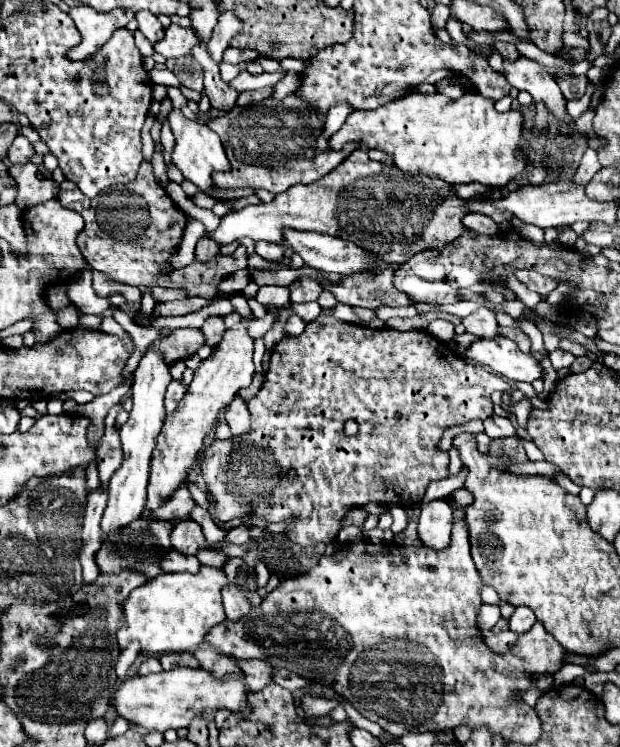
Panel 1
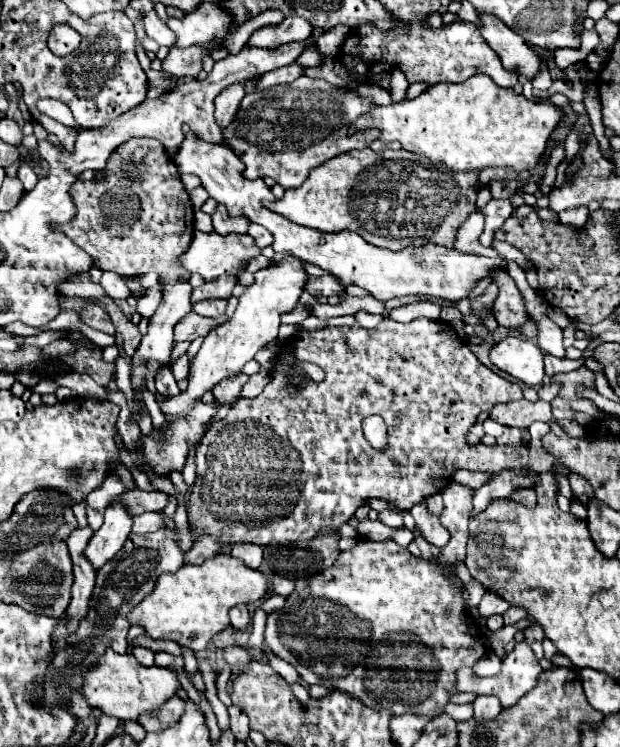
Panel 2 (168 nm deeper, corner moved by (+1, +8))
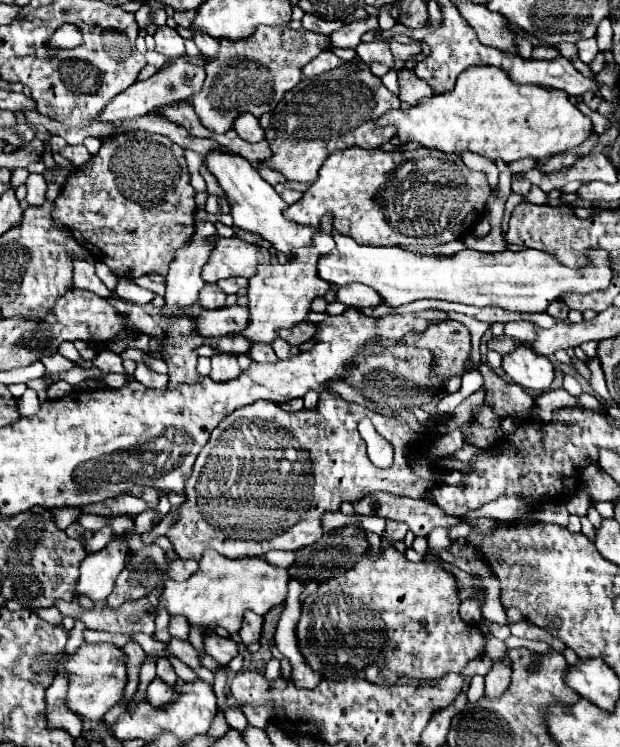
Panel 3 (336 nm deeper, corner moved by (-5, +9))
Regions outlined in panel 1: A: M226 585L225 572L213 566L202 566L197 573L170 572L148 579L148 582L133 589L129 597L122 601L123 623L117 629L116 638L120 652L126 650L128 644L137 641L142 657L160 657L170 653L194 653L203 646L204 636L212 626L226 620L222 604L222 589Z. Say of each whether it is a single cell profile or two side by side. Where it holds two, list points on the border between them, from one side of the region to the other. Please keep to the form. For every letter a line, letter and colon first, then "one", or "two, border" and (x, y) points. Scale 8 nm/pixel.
A: one

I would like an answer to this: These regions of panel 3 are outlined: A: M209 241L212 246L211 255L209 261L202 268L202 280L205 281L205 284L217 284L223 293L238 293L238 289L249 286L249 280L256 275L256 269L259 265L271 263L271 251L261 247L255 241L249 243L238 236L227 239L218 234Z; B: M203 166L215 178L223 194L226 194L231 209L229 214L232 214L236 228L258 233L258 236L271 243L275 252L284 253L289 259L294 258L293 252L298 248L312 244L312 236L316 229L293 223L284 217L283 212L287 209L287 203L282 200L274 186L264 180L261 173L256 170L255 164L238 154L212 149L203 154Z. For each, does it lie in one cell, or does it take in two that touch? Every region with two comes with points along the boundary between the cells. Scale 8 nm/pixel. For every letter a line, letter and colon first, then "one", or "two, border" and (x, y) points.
A: two, border (249, 279), (239, 275), (227, 276), (220, 278), (217, 283)
B: one

